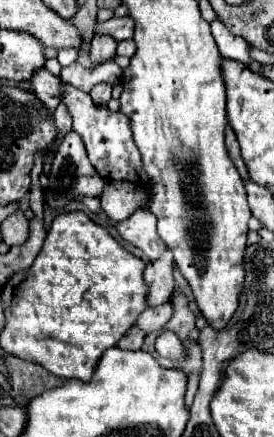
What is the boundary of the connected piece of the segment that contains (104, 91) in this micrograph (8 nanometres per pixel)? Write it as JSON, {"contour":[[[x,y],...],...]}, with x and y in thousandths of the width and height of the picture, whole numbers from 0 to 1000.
{"contour":[[[354,192],[354,197],[332,201],[325,215],[339,220],[347,238],[361,238],[361,243],[391,243],[391,233],[405,229],[405,192]]]}

